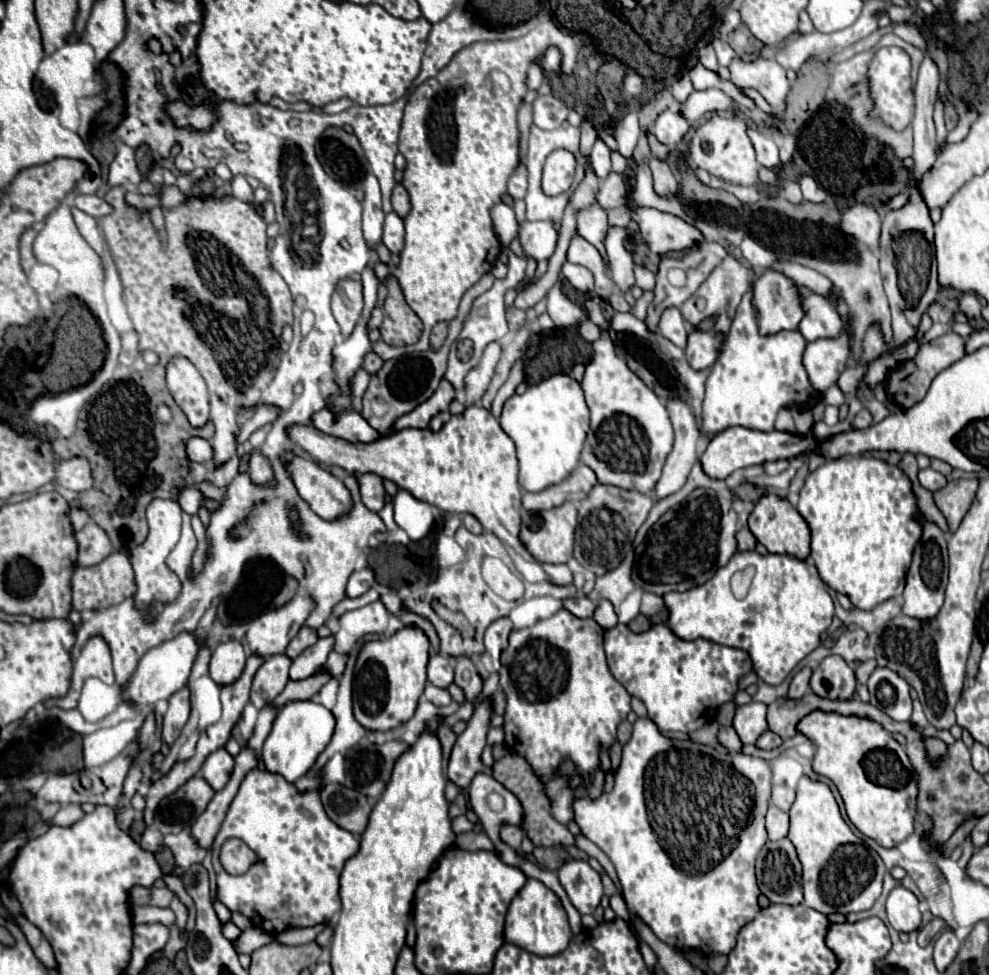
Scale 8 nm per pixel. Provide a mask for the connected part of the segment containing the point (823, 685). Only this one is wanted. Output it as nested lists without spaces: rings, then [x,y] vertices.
[[[837,655],[825,657],[813,671],[811,689],[825,699],[853,699],[857,691],[857,677],[851,665]]]

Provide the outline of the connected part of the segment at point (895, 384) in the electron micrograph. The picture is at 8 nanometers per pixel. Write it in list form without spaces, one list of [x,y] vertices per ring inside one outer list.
[[[945,333],[945,335],[941,335],[941,337],[937,337],[937,339],[929,341],[929,343],[921,343],[917,355],[915,355],[911,361],[899,365],[895,371],[889,371],[889,377],[887,377],[887,381],[885,381],[885,385],[887,385],[887,395],[893,397],[893,401],[895,401],[897,405],[901,405],[903,409],[909,409],[909,407],[915,405],[917,401],[921,401],[921,399],[925,397],[925,393],[927,393],[927,389],[929,389],[933,377],[935,377],[939,371],[947,369],[949,365],[953,365],[955,361],[959,361],[959,359],[965,355],[963,343],[965,343],[965,341],[963,341],[959,335],[955,335],[955,333]]]

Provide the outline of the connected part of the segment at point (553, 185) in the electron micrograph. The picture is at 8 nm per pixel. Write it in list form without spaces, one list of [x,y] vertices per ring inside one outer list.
[[[567,149],[553,151],[543,167],[543,191],[559,195],[571,187],[575,175],[575,155]]]

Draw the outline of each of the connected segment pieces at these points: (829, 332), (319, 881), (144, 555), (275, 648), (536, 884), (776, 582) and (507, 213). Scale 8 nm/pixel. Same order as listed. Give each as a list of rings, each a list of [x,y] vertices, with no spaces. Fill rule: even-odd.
[[[801,287],[801,293],[805,295],[805,317],[799,325],[801,335],[807,341],[839,337],[843,333],[843,323],[833,307],[835,297],[823,299],[821,295],[809,291],[807,287]]]
[[[257,767],[251,769],[245,775],[239,793],[233,799],[227,817],[211,845],[213,867],[217,875],[217,901],[223,901],[223,905],[227,905],[227,909],[231,911],[243,913],[245,917],[251,919],[255,927],[263,929],[269,935],[279,935],[291,927],[299,929],[299,927],[315,927],[329,923],[335,917],[335,913],[339,913],[341,909],[339,877],[345,861],[359,851],[359,841],[353,837],[353,833],[339,829],[339,825],[335,825],[335,821],[327,817],[319,797],[321,789],[323,783],[299,791],[293,783],[283,781],[283,777],[275,773],[259,771]],[[231,837],[239,837],[241,841],[245,841],[257,855],[257,863],[253,863],[245,875],[237,875],[237,877],[229,875],[219,861],[219,849]]]
[[[173,499],[151,501],[151,505],[147,507],[147,523],[149,523],[147,539],[141,545],[137,545],[129,555],[133,571],[135,571],[135,583],[137,583],[137,593],[135,593],[137,609],[149,607],[153,601],[169,603],[181,591],[181,581],[165,565],[165,559],[167,559],[169,551],[175,547],[175,543],[179,541],[179,533],[181,533],[181,507],[179,507],[179,503]]]
[[[293,597],[283,607],[259,615],[245,635],[249,651],[263,657],[285,653],[287,643],[305,625],[311,609],[315,609],[315,601],[311,601],[311,597]]]
[[[529,877],[509,905],[505,919],[505,943],[513,943],[535,955],[555,955],[567,949],[569,939],[571,939],[571,927],[567,911],[563,909],[559,897],[541,881]]]
[[[737,551],[731,561],[721,567],[713,579],[707,583],[689,589],[685,593],[665,593],[665,605],[669,609],[669,627],[679,639],[709,639],[719,645],[731,645],[749,653],[753,661],[753,671],[769,685],[781,685],[785,677],[793,671],[793,667],[819,647],[819,635],[831,625],[833,619],[833,599],[827,593],[823,581],[819,581],[819,573],[811,561],[799,561],[791,555],[759,555],[755,551]],[[743,567],[755,567],[755,577],[751,589],[745,599],[735,599],[729,579],[735,571]]]
[[[505,203],[493,205],[491,221],[493,221],[493,229],[495,229],[495,235],[497,235],[499,243],[503,247],[509,247],[511,241],[515,239],[515,235],[517,235],[517,219],[515,219],[513,209]]]

